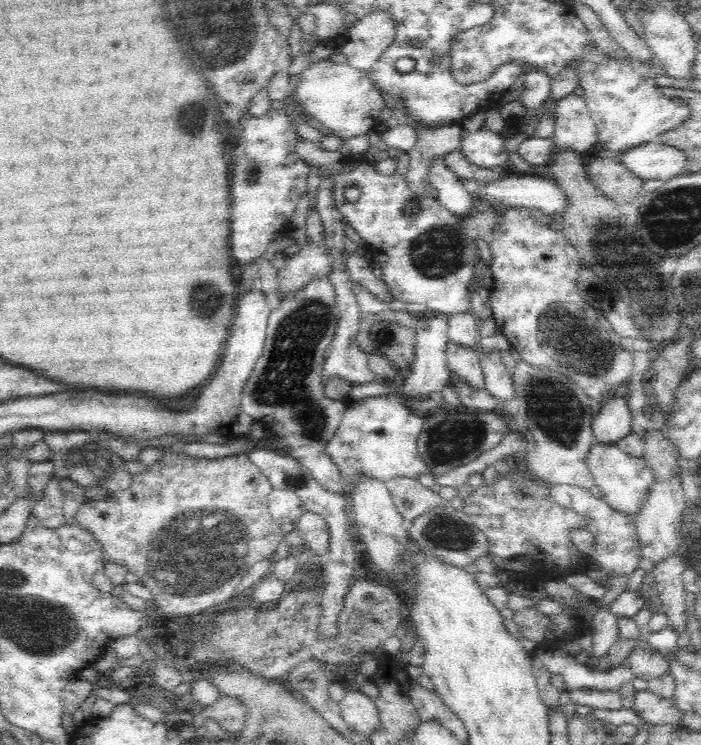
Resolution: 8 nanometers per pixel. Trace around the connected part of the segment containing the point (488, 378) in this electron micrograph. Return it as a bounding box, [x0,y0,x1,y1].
[481,352,515,401]

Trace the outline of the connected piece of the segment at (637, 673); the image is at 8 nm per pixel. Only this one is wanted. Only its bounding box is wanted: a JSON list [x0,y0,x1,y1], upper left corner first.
[625,648,668,681]

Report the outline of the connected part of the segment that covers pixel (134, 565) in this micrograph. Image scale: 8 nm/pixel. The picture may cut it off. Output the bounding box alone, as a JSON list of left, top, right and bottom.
[73,450,284,618]

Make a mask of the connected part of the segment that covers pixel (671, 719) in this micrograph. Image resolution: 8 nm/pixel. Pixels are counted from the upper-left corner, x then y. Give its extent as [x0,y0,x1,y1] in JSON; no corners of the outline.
[631,690,682,727]

